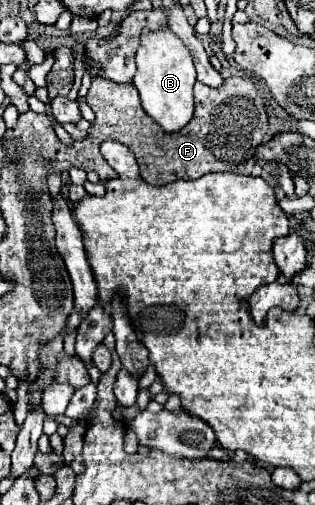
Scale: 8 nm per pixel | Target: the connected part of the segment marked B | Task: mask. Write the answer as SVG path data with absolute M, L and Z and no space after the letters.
M169 27L157 31L143 29L135 61L137 61L137 73L133 77L133 85L141 95L141 105L145 113L153 117L167 133L183 129L193 117L195 67L189 49Z

